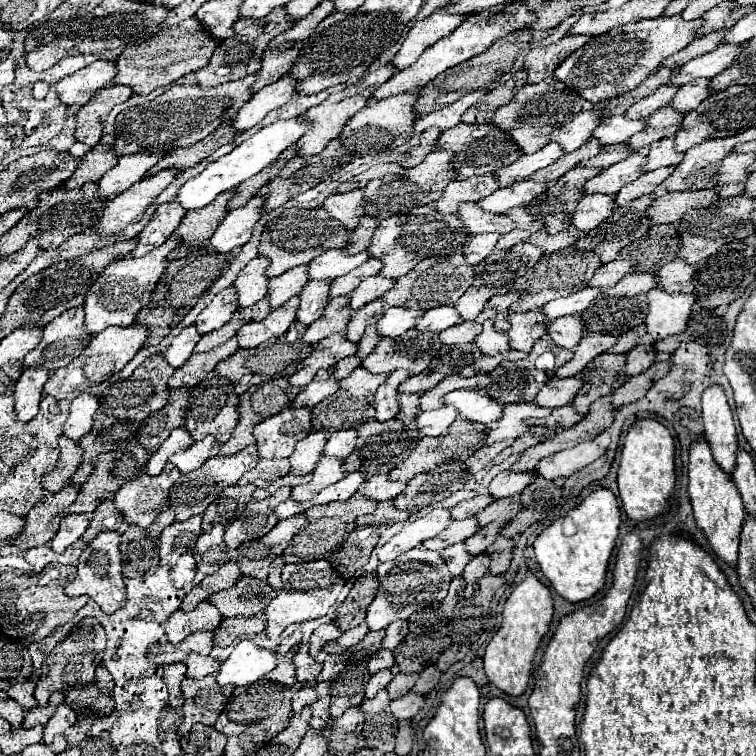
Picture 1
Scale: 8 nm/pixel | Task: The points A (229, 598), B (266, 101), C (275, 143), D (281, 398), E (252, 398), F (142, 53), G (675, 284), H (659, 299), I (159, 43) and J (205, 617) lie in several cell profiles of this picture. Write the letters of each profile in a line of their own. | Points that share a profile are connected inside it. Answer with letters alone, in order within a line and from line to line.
A
B
C
D E
F I
G
H
J

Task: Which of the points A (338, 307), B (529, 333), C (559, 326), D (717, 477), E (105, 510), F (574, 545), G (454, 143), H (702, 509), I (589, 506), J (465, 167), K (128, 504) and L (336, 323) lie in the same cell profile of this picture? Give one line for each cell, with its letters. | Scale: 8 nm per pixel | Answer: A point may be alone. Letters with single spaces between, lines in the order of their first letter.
A L
B
C
D H
E
F I
G J
K

